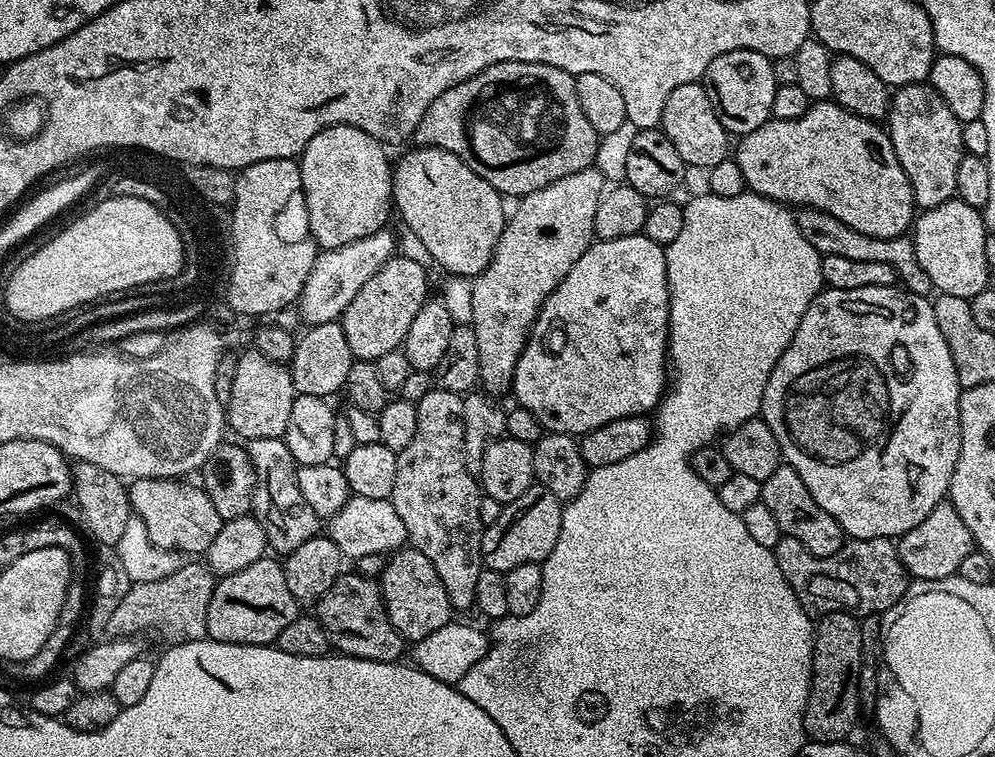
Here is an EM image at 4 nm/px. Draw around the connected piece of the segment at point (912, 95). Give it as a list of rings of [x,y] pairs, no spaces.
[[[931,83],[902,84],[891,93],[890,107],[886,117],[886,131],[902,170],[906,170],[906,178],[912,187],[917,209],[940,206],[956,196],[958,162],[962,162],[966,154],[962,142],[963,129],[964,124],[956,117],[954,110],[950,110],[946,102],[942,102],[942,98],[932,88]]]

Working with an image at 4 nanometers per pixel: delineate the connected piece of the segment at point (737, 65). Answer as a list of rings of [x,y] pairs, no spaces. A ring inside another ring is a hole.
[[[745,48],[718,54],[718,58],[714,58],[710,66],[706,66],[702,83],[707,88],[712,103],[715,104],[718,122],[729,134],[745,136],[772,119],[774,94],[778,85],[769,57]]]

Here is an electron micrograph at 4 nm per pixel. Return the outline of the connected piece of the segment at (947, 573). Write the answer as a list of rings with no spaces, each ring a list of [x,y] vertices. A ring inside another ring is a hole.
[[[941,502],[914,526],[905,536],[899,537],[898,551],[909,577],[913,581],[947,580],[955,577],[960,570],[962,558],[974,550],[974,541],[970,530],[966,530],[966,522],[958,518],[958,510],[954,510],[951,502]]]

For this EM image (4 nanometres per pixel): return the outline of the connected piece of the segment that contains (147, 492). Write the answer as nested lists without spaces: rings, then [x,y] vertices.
[[[161,478],[159,480],[132,480],[131,483],[127,485],[128,501],[131,504],[131,511],[142,522],[142,526],[146,528],[146,534],[154,546],[158,546],[159,548],[167,548],[177,554],[185,554],[184,552],[200,552],[200,554],[204,554],[207,553],[210,542],[214,542],[215,536],[218,535],[218,530],[220,529],[222,521],[220,519],[220,515],[218,514],[218,510],[214,510],[214,506],[210,502],[210,498],[206,498],[204,489],[197,486],[195,483],[192,483],[193,485],[184,483],[188,482],[181,482],[176,478]]]

